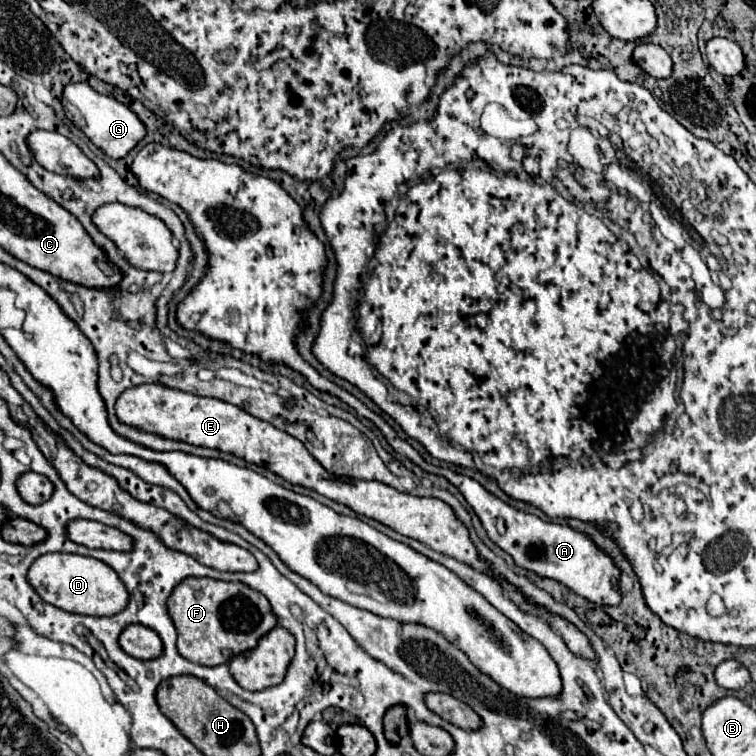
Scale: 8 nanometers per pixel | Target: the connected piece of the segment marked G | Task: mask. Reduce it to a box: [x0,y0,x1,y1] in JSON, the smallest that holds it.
[61,83,145,159]

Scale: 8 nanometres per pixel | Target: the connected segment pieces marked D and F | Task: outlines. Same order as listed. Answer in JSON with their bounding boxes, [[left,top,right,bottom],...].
[[27,553,129,615],[167,577,277,667]]

